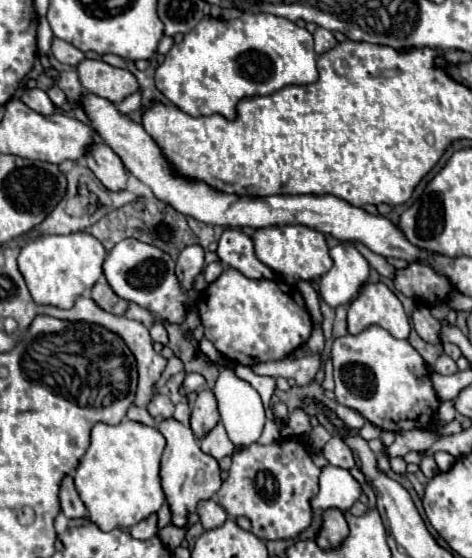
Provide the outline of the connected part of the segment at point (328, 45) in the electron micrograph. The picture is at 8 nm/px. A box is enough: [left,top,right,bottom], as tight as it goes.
[313,28,337,54]

